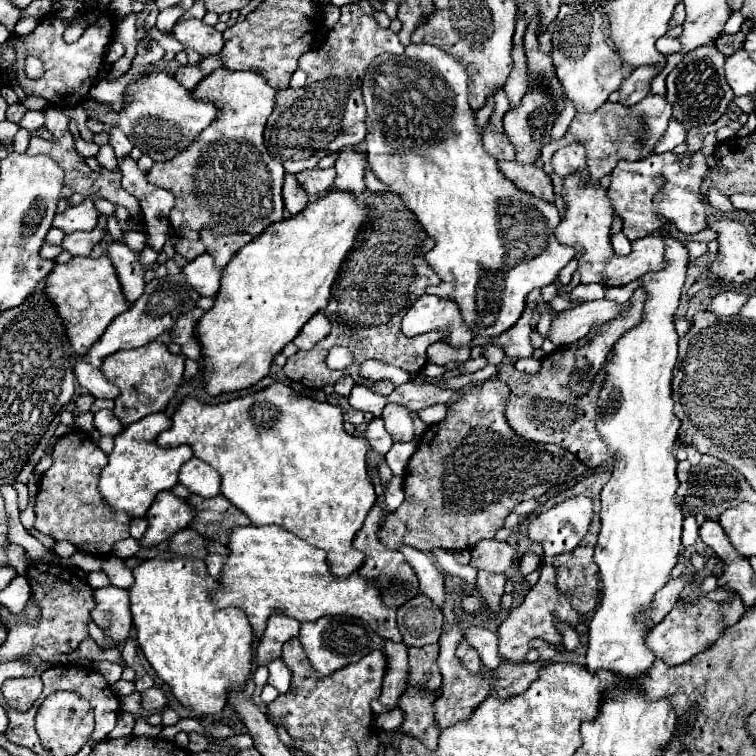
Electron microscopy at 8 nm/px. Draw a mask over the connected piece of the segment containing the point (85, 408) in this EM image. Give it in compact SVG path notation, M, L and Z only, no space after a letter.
M84 394L84 396L80 396L74 404L76 404L76 408L74 408L74 418L78 418L80 414L86 414L86 412L90 412L90 406L92 406L92 402L94 402L94 396L90 396L90 394Z

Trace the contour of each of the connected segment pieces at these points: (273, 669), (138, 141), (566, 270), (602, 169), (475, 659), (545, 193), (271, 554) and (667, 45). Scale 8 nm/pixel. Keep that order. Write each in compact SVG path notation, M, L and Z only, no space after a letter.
M274 660L268 664L268 670L270 670L270 678L268 678L268 684L274 686L278 692L288 692L290 688L290 670L284 666L282 660Z
M148 72L140 82L134 82L126 88L132 94L132 104L126 106L122 112L112 114L112 126L120 128L128 140L154 162L172 160L178 152L186 150L204 128L216 118L218 108L214 102L200 100L192 96L192 90L184 88L164 72Z
M572 259L559 273L558 279L560 284L565 286L570 283L572 279L573 273L578 268L578 261L576 259Z
M646 96L646 100L638 102L632 108L626 108L622 104L606 102L602 108L594 112L578 112L568 126L566 134L560 140L554 140L542 148L542 154L554 154L558 148L570 142L582 142L586 146L586 158L588 158L588 172L594 180L600 180L602 176L610 174L618 160L640 160L648 156L662 134L666 132L666 126L672 118L672 106L660 98L660 96Z
M462 640L460 646L458 646L458 658L460 658L460 660L466 664L466 668L472 670L472 672L478 672L478 670L482 668L482 662L480 662L478 652L476 652L466 640Z
M500 160L498 168L524 192L530 192L542 200L554 200L552 180L542 168L536 168L534 164L518 164L516 160Z
M244 526L230 532L228 542L230 558L226 562L220 590L214 594L216 606L244 608L256 636L262 634L270 612L278 610L298 622L318 620L330 614L346 614L366 620L380 638L402 641L396 623L396 606L386 606L380 594L378 580L362 578L354 572L346 578L338 578L330 572L324 550L310 546L306 540L290 534L280 526Z
M664 34L664 36L656 42L656 48L658 48L660 54L670 56L670 54L674 54L674 52L682 52L682 42L680 42L680 38L674 38L674 36Z

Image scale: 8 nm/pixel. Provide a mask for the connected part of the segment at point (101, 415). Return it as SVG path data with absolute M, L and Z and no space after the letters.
M98 410L94 414L94 426L100 434L112 434L116 436L118 432L122 432L122 424L120 420L116 420L116 416L112 414L112 410Z

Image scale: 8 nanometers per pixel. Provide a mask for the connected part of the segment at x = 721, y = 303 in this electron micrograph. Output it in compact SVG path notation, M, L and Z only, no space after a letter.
M728 290L728 292L716 294L710 300L708 308L720 318L728 318L728 316L738 314L742 310L742 306L748 302L748 298L750 298L750 292L746 292L746 290Z

